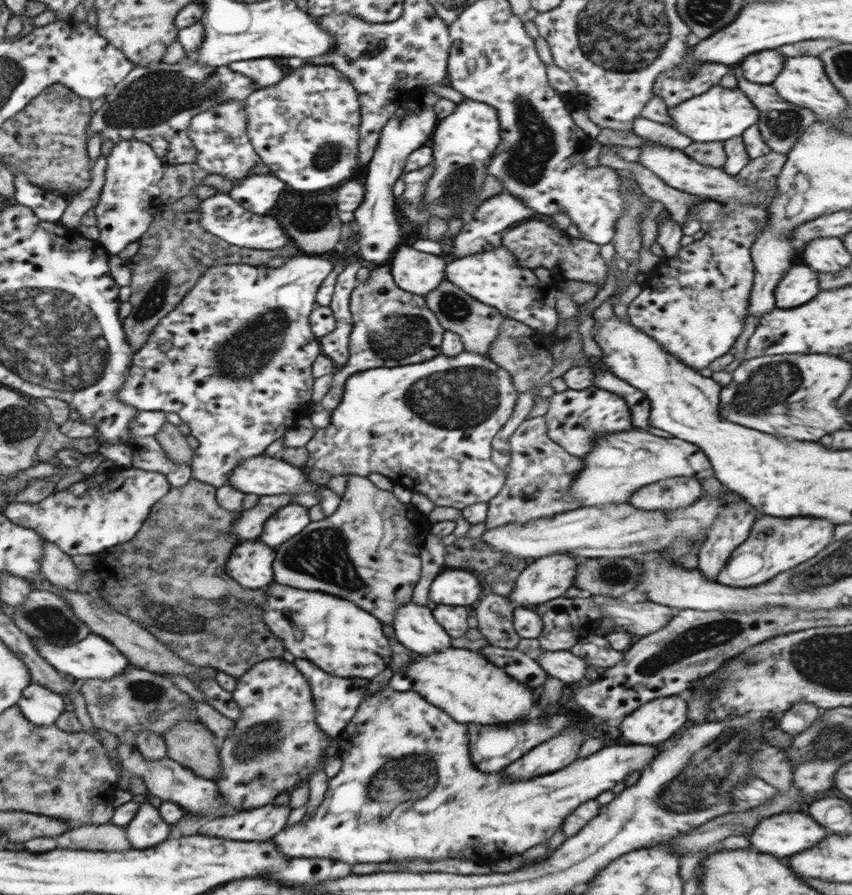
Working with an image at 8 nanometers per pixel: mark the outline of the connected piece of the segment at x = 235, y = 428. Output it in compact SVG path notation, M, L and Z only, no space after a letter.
M342 238L338 248L334 252L324 255L302 254L297 257L288 258L286 264L280 263L276 268L266 266L250 266L239 264L219 264L211 266L200 275L197 283L184 296L182 302L166 316L150 334L145 346L142 346L130 360L130 370L126 374L125 383L117 390L120 402L126 402L140 411L162 410L164 412L176 412L183 423L188 424L191 435L198 440L198 448L193 452L191 458L191 478L205 482L219 489L228 483L232 471L247 458L263 454L272 442L284 437L287 431L298 426L298 420L309 417L312 413L312 384L315 381L312 368L316 358L321 354L318 338L314 336L310 327L310 314L316 305L316 294L322 281L334 270L335 262L330 258L344 258L345 250L351 246L351 242Z

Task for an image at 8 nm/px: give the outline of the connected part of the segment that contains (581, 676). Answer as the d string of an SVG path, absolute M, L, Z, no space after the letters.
M568 650L544 651L536 659L539 666L548 675L559 678L566 684L580 684L586 682L586 667L590 666L578 656Z

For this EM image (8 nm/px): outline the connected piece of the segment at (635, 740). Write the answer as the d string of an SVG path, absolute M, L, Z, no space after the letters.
M670 695L634 709L618 726L625 743L656 746L680 731L686 721L687 702Z

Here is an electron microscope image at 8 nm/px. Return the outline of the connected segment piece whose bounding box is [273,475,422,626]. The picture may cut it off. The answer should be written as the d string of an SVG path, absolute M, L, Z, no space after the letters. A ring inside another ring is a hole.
M345 475L347 489L336 512L321 521L312 522L298 534L276 548L273 562L273 583L294 586L300 590L314 590L353 602L362 610L373 614L380 622L393 626L395 610L413 598L413 588L421 576L421 550L416 546L416 527L411 506L400 502L392 491L376 487L368 477ZM358 516L384 516L386 518L358 518Z

